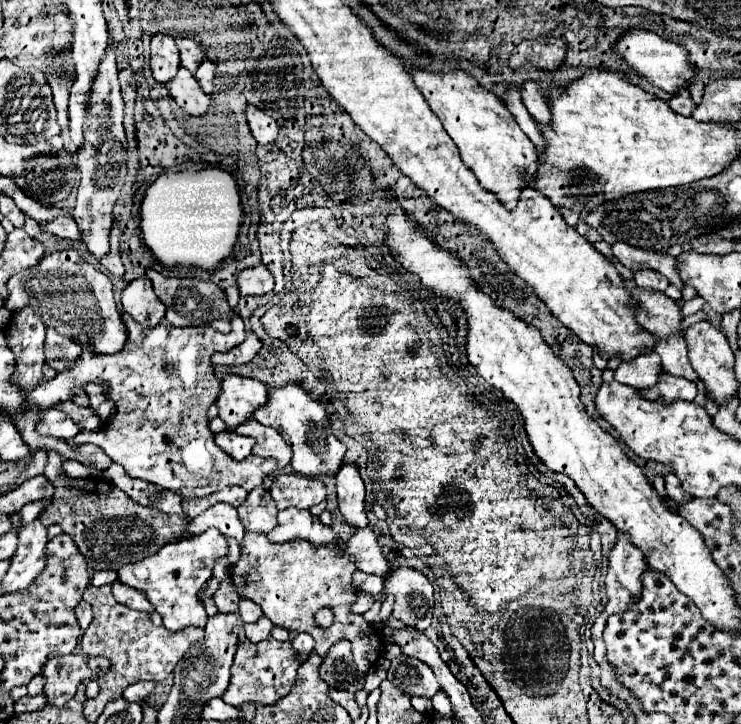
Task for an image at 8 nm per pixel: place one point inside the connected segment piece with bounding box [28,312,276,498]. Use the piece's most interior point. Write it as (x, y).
(162, 382)

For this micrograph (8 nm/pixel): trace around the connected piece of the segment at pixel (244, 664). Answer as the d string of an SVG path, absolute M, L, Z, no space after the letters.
M268 638L264 642L252 644L250 640L244 640L238 644L234 664L232 664L232 678L230 686L224 692L224 700L232 706L240 706L244 702L254 704L274 704L276 700L284 698L292 684L296 682L296 670L298 670L296 650L290 642L278 642L274 638Z

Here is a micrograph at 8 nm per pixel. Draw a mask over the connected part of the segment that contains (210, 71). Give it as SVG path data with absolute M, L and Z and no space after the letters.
M204 60L198 70L196 70L196 80L200 82L202 90L206 94L212 94L214 92L214 76L216 76L216 64L212 60Z

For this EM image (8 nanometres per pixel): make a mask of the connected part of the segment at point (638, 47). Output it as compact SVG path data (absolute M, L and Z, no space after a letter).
M630 30L630 32L626 32L618 40L614 50L628 62L630 68L636 70L638 76L648 78L654 86L664 88L666 92L676 94L680 88L690 88L692 82L694 82L696 68L688 60L688 52L680 44L664 40L658 34L654 34L654 32L648 32L648 30Z

